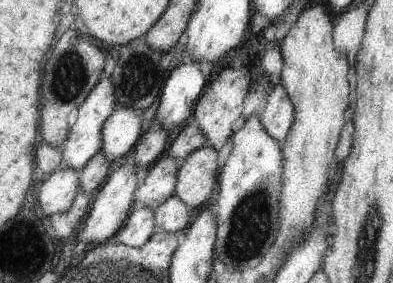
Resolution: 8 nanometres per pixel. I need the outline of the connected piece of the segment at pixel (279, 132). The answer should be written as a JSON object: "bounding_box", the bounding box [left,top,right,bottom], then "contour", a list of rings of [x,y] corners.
{"bounding_box":[261,85,295,143],"contour":[[[274,85],[268,96],[266,108],[262,111],[261,122],[267,131],[272,131],[272,137],[284,143],[291,127],[295,123],[295,106],[288,91],[282,85]]]}

